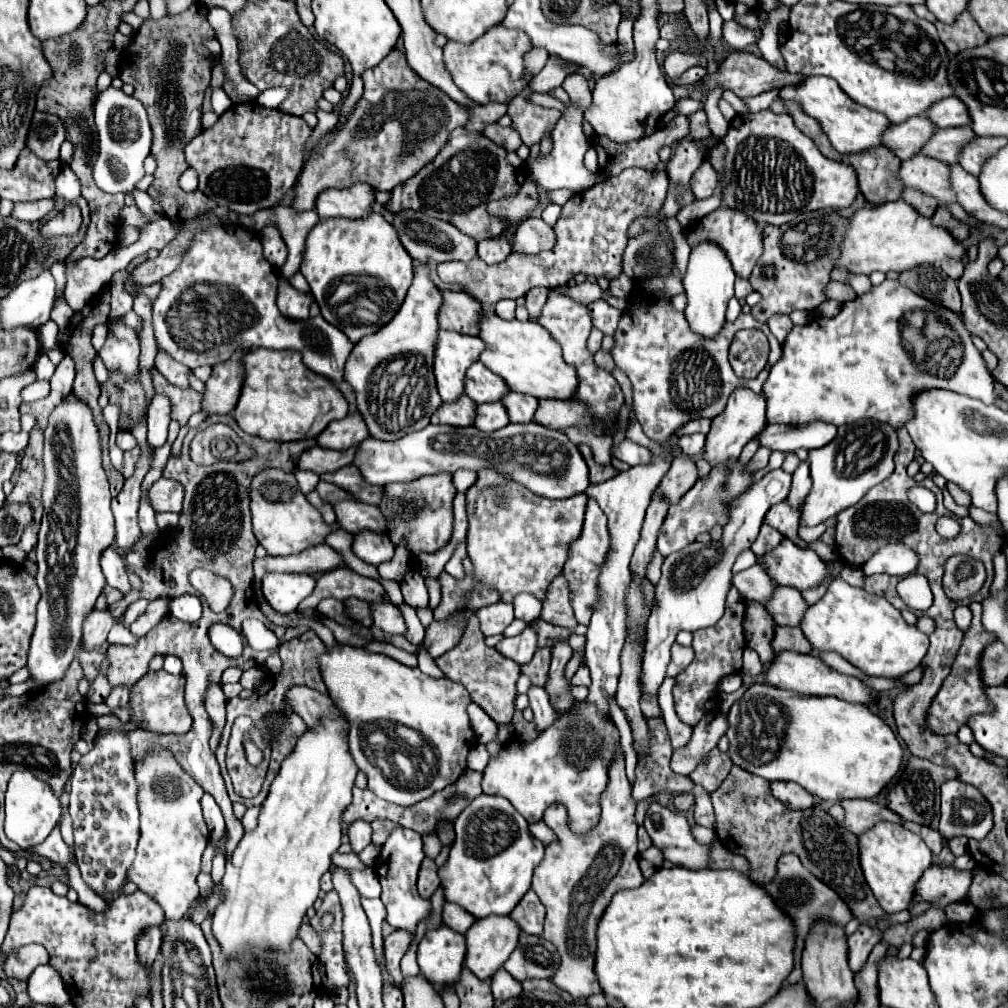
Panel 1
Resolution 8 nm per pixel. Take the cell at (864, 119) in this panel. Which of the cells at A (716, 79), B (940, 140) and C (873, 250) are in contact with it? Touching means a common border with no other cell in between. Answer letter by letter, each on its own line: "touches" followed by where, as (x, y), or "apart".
A: touches (792, 85)
B: apart
C: apart

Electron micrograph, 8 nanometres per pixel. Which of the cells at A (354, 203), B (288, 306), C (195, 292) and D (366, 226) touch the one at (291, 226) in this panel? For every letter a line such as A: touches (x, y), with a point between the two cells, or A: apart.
A: touches (317, 213)
B: touches (284, 277)
C: touches (247, 228)
D: touches (305, 242)

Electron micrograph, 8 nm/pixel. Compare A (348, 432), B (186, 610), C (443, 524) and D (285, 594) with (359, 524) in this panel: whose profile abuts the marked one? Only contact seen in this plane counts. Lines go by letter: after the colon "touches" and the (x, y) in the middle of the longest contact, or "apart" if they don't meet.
A: apart
B: apart
C: touches (383, 517)
D: apart

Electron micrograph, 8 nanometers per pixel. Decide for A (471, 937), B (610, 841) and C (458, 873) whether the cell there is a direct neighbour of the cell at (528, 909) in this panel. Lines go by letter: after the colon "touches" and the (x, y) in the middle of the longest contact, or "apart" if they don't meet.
A: touches (516, 922)
B: touches (542, 906)
C: touches (519, 900)

